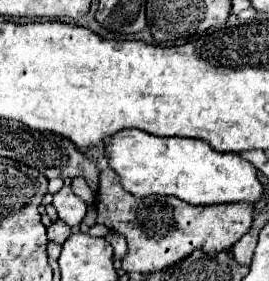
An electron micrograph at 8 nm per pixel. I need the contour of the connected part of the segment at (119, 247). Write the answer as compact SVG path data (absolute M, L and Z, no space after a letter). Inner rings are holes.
M109 231L109 233L105 235L105 239L113 245L113 255L115 255L115 259L121 261L123 255L127 253L127 243L125 243L125 239L123 239L119 233L115 233L115 231Z

